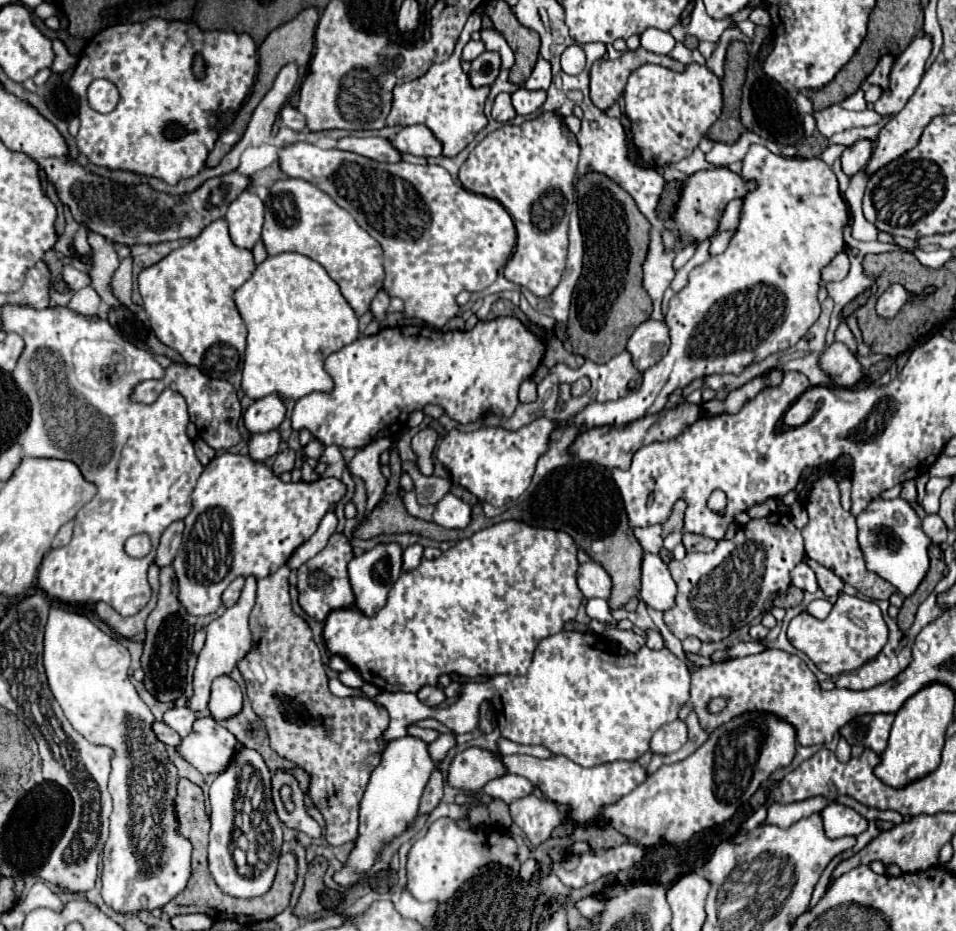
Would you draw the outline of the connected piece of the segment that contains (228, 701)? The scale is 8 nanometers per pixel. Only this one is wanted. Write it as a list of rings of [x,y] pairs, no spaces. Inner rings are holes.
[[[219,676],[213,680],[209,710],[215,720],[225,720],[241,710],[243,696],[239,684],[231,676]]]

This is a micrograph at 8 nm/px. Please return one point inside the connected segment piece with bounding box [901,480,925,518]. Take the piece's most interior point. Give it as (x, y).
(909, 493)

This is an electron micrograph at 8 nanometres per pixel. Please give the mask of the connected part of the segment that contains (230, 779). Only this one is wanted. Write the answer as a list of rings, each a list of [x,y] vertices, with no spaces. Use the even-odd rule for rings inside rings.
[[[239,746],[237,754],[231,758],[231,764],[227,764],[227,768],[213,780],[211,788],[209,788],[209,798],[211,798],[211,832],[209,832],[209,872],[213,876],[213,880],[217,882],[217,886],[227,894],[227,896],[235,896],[235,898],[255,898],[255,896],[263,896],[271,884],[273,884],[273,878],[277,874],[277,858],[273,858],[269,864],[267,864],[267,870],[261,872],[259,876],[255,878],[241,878],[237,874],[237,868],[235,868],[235,862],[233,862],[233,854],[231,854],[231,832],[233,832],[233,804],[235,804],[235,796],[237,796],[237,776],[243,768],[243,764],[251,764],[255,770],[259,770],[259,774],[263,774],[263,786],[265,790],[269,790],[269,778],[271,778],[271,772],[269,768],[265,766],[261,754],[253,748],[247,748],[247,746]]]

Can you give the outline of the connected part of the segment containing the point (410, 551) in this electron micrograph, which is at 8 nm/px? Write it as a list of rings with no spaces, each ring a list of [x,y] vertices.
[[[413,544],[413,546],[405,548],[405,552],[403,552],[403,570],[417,568],[421,558],[423,558],[423,546],[421,544]]]

